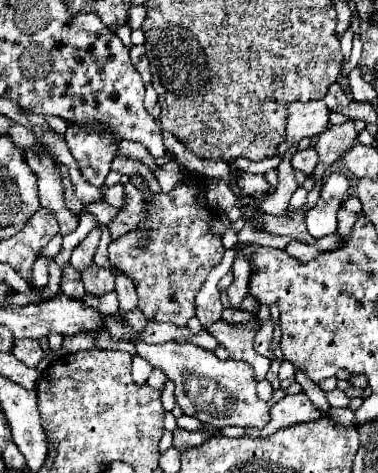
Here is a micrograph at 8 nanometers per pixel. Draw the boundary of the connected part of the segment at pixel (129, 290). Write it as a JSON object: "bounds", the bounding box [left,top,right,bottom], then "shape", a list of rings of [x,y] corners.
{"bounds":[116,273,136,311],"shape":[[[116,273],[116,293],[120,297],[120,309],[132,311],[136,307],[136,289],[134,283],[124,277],[124,273]]]}

